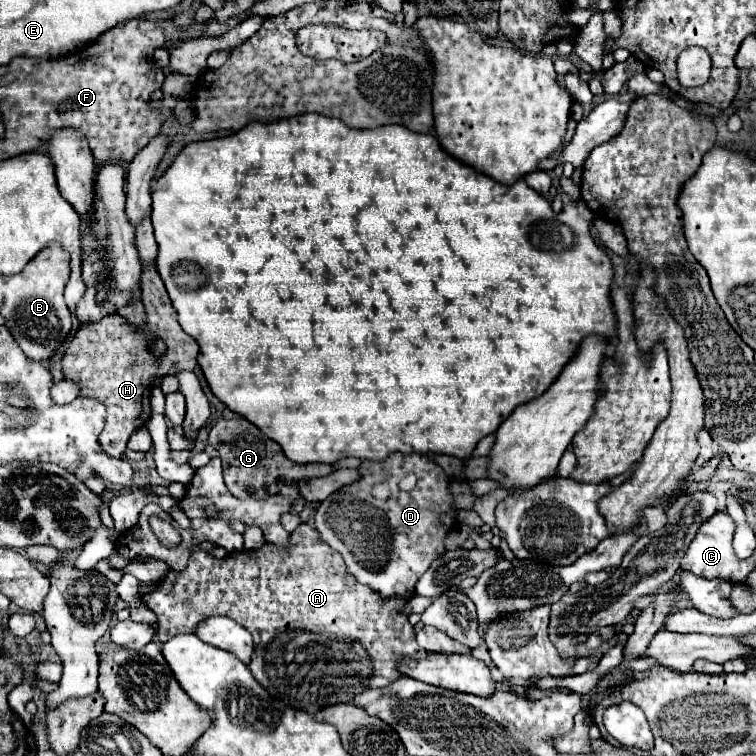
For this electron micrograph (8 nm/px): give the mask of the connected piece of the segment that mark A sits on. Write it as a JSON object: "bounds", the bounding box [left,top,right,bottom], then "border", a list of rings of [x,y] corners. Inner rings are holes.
{"bounds":[142,523,426,715],"border":[[[302,523],[294,529],[292,537],[290,537],[292,545],[290,549],[276,549],[276,545],[272,543],[264,543],[260,549],[254,549],[254,551],[238,551],[238,553],[228,553],[226,557],[222,559],[216,559],[212,557],[208,551],[194,551],[190,555],[190,563],[184,571],[168,571],[168,575],[164,577],[162,585],[158,585],[156,591],[148,593],[142,597],[142,601],[158,615],[158,637],[162,643],[166,643],[168,639],[172,639],[174,635],[180,635],[180,633],[192,633],[196,629],[196,625],[200,625],[204,619],[208,617],[214,617],[214,615],[226,615],[230,619],[234,619],[236,623],[240,623],[244,629],[250,631],[252,639],[254,639],[254,655],[252,655],[252,661],[250,661],[250,671],[252,675],[256,677],[256,681],[260,685],[264,685],[264,689],[276,697],[278,701],[284,701],[288,707],[294,707],[298,711],[306,711],[310,715],[318,713],[322,707],[328,707],[328,705],[334,705],[334,703],[346,703],[350,701],[356,693],[364,691],[364,689],[370,689],[370,687],[386,687],[390,685],[392,681],[396,681],[400,677],[400,673],[396,671],[396,663],[404,657],[426,657],[426,651],[416,643],[416,633],[414,633],[414,627],[410,625],[408,621],[408,615],[402,611],[404,605],[410,601],[410,597],[390,597],[390,599],[382,599],[378,597],[378,593],[374,589],[370,589],[368,585],[362,585],[362,583],[356,583],[356,585],[346,585],[344,583],[344,577],[348,575],[348,569],[344,565],[344,559],[340,557],[338,551],[334,551],[330,545],[326,545],[314,527]]]}

